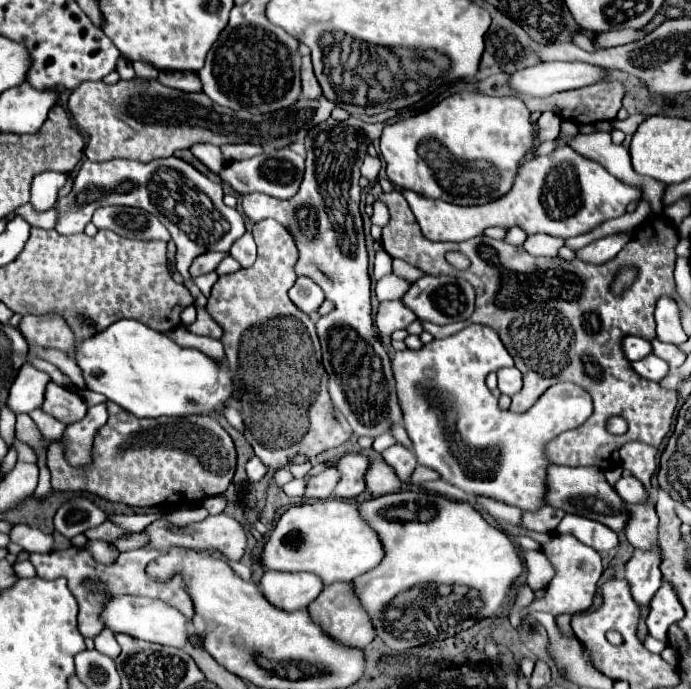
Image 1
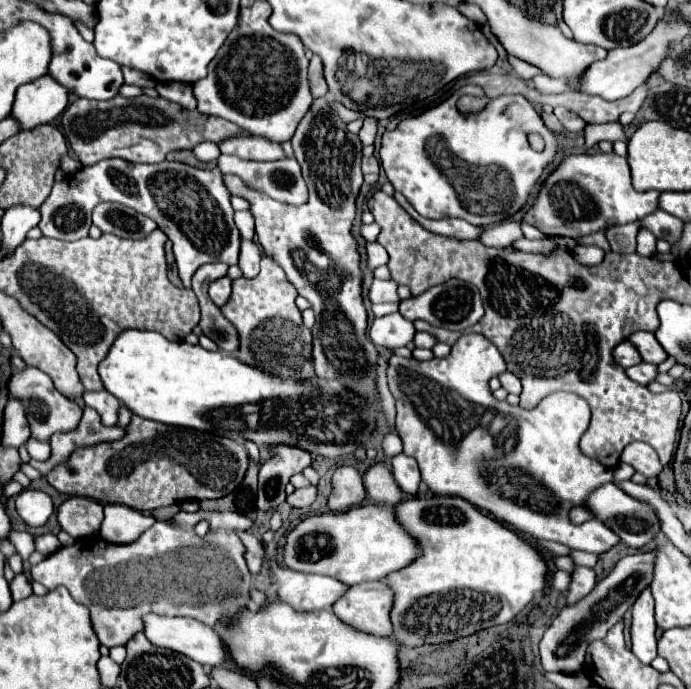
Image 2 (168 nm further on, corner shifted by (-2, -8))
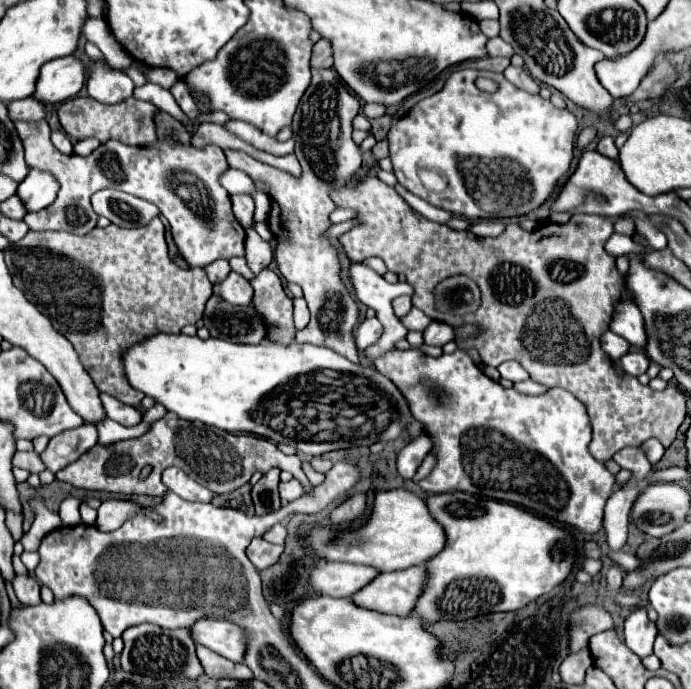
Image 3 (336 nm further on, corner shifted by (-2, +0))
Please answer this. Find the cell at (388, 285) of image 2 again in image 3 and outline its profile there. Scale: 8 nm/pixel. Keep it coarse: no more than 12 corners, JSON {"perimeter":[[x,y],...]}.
{"perimeter":[[351,270],[355,296],[377,312],[385,332],[365,350],[369,362],[393,350],[407,328],[393,314],[407,282],[389,284],[375,270]]}

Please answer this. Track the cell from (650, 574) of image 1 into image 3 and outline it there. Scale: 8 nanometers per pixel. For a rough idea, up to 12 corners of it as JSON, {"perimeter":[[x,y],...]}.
{"perimeter":[[645,608],[625,620],[625,644],[639,658],[653,654],[655,624]]}

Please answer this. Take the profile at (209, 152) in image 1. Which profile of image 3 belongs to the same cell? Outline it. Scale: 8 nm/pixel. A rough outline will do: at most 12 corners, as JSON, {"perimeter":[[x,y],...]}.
{"perimeter":[[153,82],[135,88],[137,100],[145,100],[169,112],[177,120],[195,126],[183,116],[171,92]]}

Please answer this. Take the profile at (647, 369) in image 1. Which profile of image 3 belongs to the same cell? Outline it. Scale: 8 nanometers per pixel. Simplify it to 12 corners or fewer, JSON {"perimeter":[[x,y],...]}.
{"perimeter":[[627,352],[621,368],[639,376],[647,372],[649,358],[643,352]]}

